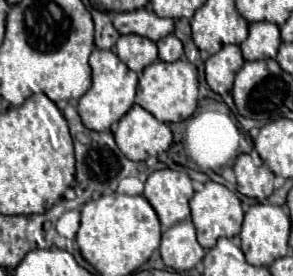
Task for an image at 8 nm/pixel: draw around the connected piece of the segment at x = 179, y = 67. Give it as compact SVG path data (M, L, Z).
M156 60L142 70L136 90L136 104L156 116L160 122L182 122L190 118L198 104L198 78L196 68L188 60L162 62Z

